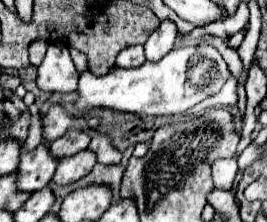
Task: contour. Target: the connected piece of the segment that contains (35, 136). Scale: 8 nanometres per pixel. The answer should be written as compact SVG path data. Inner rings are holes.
M39 114L31 116L31 124L28 131L28 137L24 144L28 151L34 150L42 140L42 122Z

